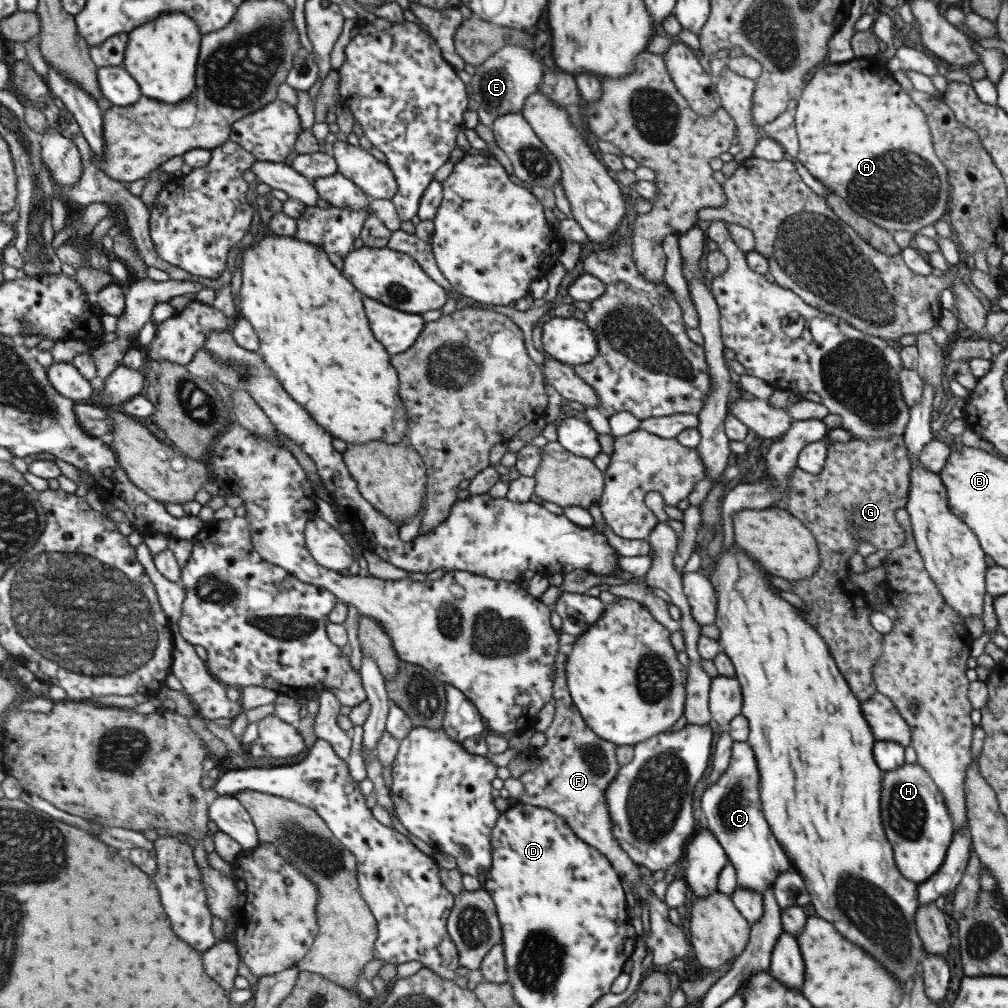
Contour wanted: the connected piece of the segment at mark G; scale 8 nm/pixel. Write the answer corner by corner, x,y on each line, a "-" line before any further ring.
902,435
888,439
869,439
862,441
851,439
849,442
827,442
825,462
819,474
809,474
797,467
789,473
786,511
800,520
815,539
819,564
811,578
799,582
790,581
793,594
797,595
807,610
801,610
801,617
821,636
837,670
848,684
857,700
866,701
875,691
872,679
872,666
881,656
882,635
869,625
869,616
873,612
866,594
855,584
849,582
847,559
855,554
855,539
861,538
873,545
876,550
897,550
904,542
904,532
894,519
894,510
904,508
910,485
910,460

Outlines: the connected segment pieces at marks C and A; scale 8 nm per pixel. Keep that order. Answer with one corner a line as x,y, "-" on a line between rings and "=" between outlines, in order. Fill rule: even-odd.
746,741
732,742
727,768
713,784
707,784
699,798
699,810
707,820
705,829
717,839
734,868
737,887
761,894
783,871
793,870
763,818
758,793
756,760
=
853,58
845,63
833,63
833,66
819,68
811,76
811,80
806,81
803,90
801,90
801,96
796,101
797,106
793,111
793,117
797,138
799,138
799,150
795,154
794,162
801,164
810,176
827,190
844,199
859,216
889,232
907,230
907,232
913,232
914,234
919,233
919,230
924,226
933,225
937,220
945,217
944,212
945,207
948,206
950,186
947,181
947,171
936,158
932,148
926,118
923,112
911,102
908,94
899,87
899,84
891,76
889,69
881,61
877,61
875,58

